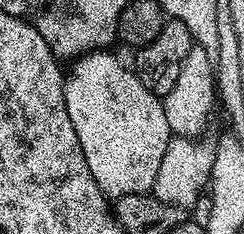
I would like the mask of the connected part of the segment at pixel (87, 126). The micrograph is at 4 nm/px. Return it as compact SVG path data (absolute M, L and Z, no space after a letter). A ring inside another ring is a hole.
M112 50L86 52L83 56L75 57L71 64L72 69L67 69L64 77L66 114L70 114L74 134L78 134L86 166L90 166L90 174L94 174L94 182L98 182L109 198L151 193L154 178L158 178L158 166L162 166L162 154L166 154L168 143L174 139L174 133L166 120L163 99L146 90L135 71L129 65L127 68Z

